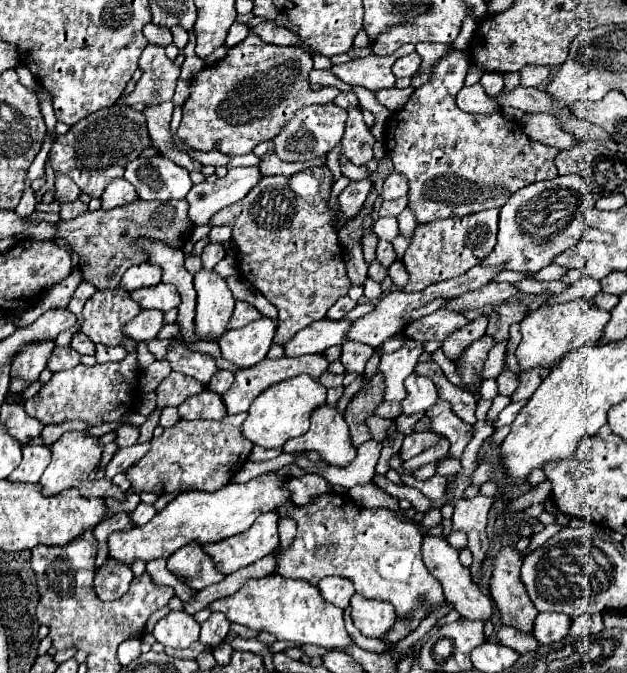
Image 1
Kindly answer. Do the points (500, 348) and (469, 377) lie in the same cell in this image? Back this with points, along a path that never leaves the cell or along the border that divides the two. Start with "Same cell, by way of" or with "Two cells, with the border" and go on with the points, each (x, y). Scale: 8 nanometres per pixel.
Two cells, with the border (482, 380), (479, 376), (479, 372), (483, 369), (485, 360), (487, 359), (490, 350), (495, 346), (495, 344)

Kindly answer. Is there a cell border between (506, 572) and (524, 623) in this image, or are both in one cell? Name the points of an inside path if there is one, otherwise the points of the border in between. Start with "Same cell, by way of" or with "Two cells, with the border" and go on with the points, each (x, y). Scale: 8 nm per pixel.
Same cell, by way of (505, 601)

